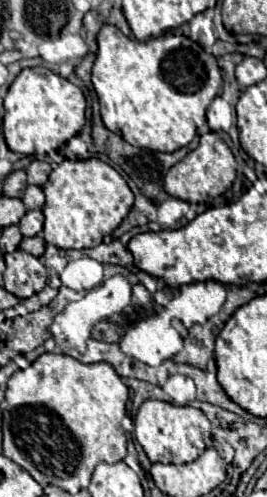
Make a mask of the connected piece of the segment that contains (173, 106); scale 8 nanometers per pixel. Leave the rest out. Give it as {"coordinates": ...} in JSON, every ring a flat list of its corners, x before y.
{"coordinates":[[103,25,97,35,97,44,91,81,99,97,105,127,113,133,117,133,119,129,121,137,129,145,151,151,171,153,179,147,189,145,191,139,197,135,197,129,207,121,205,111,223,85,217,59,181,33,165,33,149,41,135,41,125,37,115,25]]}

